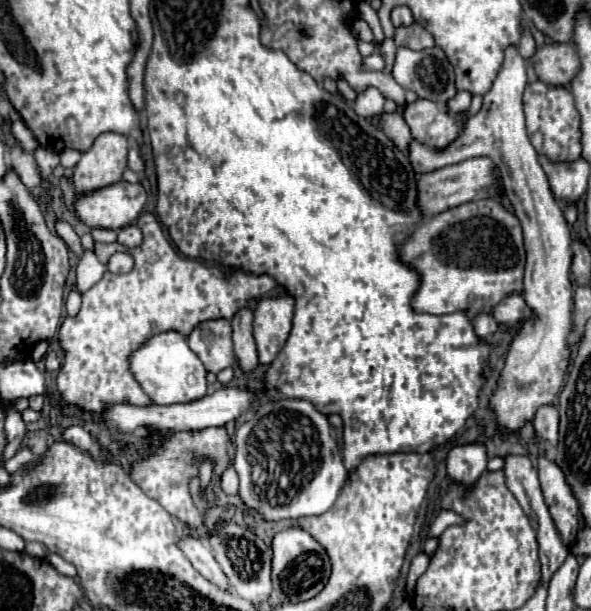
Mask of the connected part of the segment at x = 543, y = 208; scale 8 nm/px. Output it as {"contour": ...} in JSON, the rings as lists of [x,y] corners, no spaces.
{"contour":[[[508,47],[504,65],[498,71],[498,77],[496,77],[492,89],[484,95],[482,109],[466,121],[466,127],[464,127],[462,135],[454,143],[450,143],[450,147],[446,147],[442,151],[434,151],[434,149],[428,149],[428,147],[420,145],[418,141],[410,143],[410,161],[414,163],[414,171],[418,171],[418,173],[436,171],[436,169],[442,169],[446,165],[460,163],[464,159],[480,157],[480,155],[486,155],[486,157],[494,159],[494,165],[498,167],[498,173],[500,173],[502,183],[504,183],[504,191],[506,191],[510,203],[514,205],[514,213],[520,219],[522,229],[524,229],[524,245],[526,245],[526,255],[528,257],[526,257],[522,297],[524,297],[524,301],[530,309],[530,317],[520,325],[520,331],[514,337],[514,341],[510,345],[510,351],[506,355],[506,363],[504,363],[504,369],[498,377],[496,389],[490,395],[490,409],[494,413],[494,421],[506,433],[514,433],[514,431],[522,429],[528,421],[534,419],[534,415],[540,407],[552,405],[556,401],[558,391],[562,389],[566,367],[568,367],[568,361],[570,361],[570,347],[566,345],[566,337],[568,337],[568,331],[570,331],[572,293],[574,293],[572,283],[570,283],[570,261],[572,261],[570,241],[572,241],[572,237],[570,237],[568,223],[562,215],[562,207],[554,199],[554,193],[548,185],[546,173],[542,171],[542,167],[538,163],[538,155],[536,155],[536,151],[534,151],[534,147],[532,147],[532,143],[526,135],[526,129],[524,129],[524,113],[522,113],[524,87],[526,87],[526,61],[518,55],[516,47]]]}

